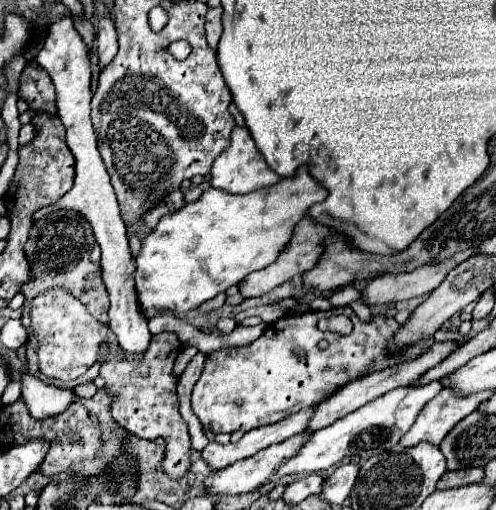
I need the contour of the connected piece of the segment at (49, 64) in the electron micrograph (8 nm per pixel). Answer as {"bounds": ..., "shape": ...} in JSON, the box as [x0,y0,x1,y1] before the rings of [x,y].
{"bounds":[33,18,151,352],"shape":[[[59,18],[59,22],[51,22],[47,30],[47,40],[43,50],[35,56],[35,62],[43,66],[55,84],[57,90],[57,114],[65,124],[67,130],[67,146],[75,156],[75,184],[73,188],[55,204],[42,208],[33,214],[33,220],[57,210],[77,210],[93,228],[95,240],[101,246],[101,268],[103,268],[103,282],[111,296],[109,308],[109,326],[117,334],[119,344],[125,352],[143,352],[149,346],[151,332],[147,328],[147,318],[139,310],[137,294],[135,294],[135,258],[129,250],[127,228],[119,216],[119,204],[109,182],[109,174],[97,150],[97,138],[91,126],[89,104],[91,104],[91,62],[89,50],[83,38],[75,34],[71,26],[71,18]]]}

